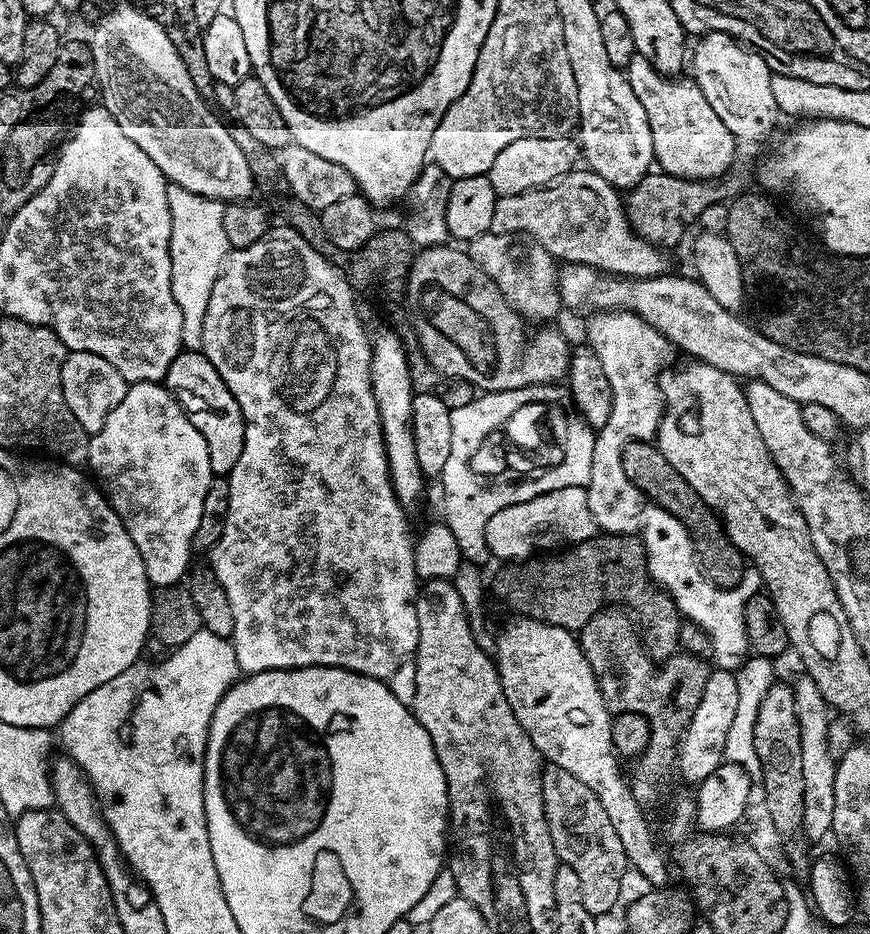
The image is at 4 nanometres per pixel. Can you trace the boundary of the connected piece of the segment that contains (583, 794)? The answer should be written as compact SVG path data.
M545 763L540 777L544 817L550 830L550 842L554 842L557 861L570 866L570 870L578 874L578 883L582 885L582 906L586 906L586 910L590 910L592 916L603 918L619 902L620 891L624 888L624 871L629 871L630 868L626 854L622 850L622 841L618 839L614 826L610 826L610 814L602 810L598 794L594 794L594 790L590 790L590 786L585 786L579 778L574 778L574 774L562 770L562 766Z

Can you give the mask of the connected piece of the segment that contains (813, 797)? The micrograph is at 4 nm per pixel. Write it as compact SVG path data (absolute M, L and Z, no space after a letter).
M806 674L801 675L800 681L795 681L792 693L796 699L798 726L802 738L802 832L812 840L820 840L832 832L834 822L834 778L838 760L830 754L828 741L830 705L822 698L822 690L818 690L818 686L814 686L814 682Z

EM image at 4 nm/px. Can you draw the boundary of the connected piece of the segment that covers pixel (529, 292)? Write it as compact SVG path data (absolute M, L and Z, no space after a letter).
M491 230L474 238L466 248L472 261L502 290L506 302L520 319L532 326L544 326L562 312L560 292L556 289L557 261L535 240L517 234L494 234Z

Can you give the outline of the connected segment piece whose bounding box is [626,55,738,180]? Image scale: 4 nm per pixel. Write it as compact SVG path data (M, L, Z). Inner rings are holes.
M635 56L630 58L626 75L630 82L630 90L642 102L643 108L646 109L646 118L650 118L650 130L653 135L655 161L658 161L659 171L668 172L672 176L684 176L687 180L715 180L724 175L733 167L732 159L736 156L736 147L738 141L735 136L726 130L722 118L714 114L710 102L702 94L702 90L696 81L691 78L669 78L658 74L646 58Z

